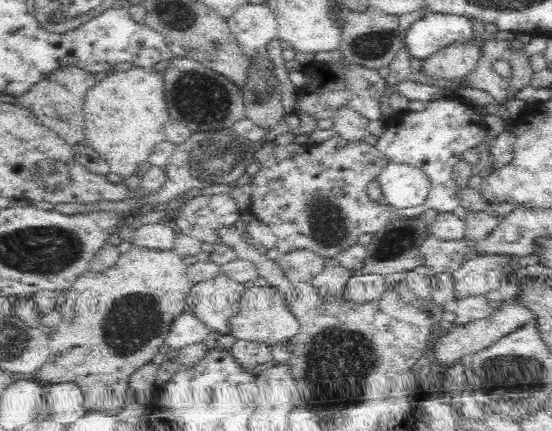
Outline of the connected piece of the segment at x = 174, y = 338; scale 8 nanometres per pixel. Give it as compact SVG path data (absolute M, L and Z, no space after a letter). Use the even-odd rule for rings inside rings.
M188 307L185 313L180 315L180 317L172 323L172 326L170 326L165 344L169 349L176 351L198 343L204 344L204 342L208 340L210 331L211 327L199 321L190 313Z

